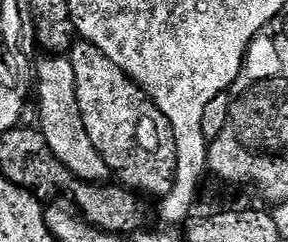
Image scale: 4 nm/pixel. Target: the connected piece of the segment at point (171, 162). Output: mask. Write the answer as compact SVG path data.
M75 43L68 57L76 74L76 100L79 102L84 127L88 130L97 153L110 167L111 177L117 183L139 193L147 192L155 198L167 196L172 190L175 176L178 175L178 155L174 153L174 146L171 143L174 131L166 115L150 101L149 96L131 80L128 73L120 70L116 62L112 62L112 58L103 54L96 45Z

